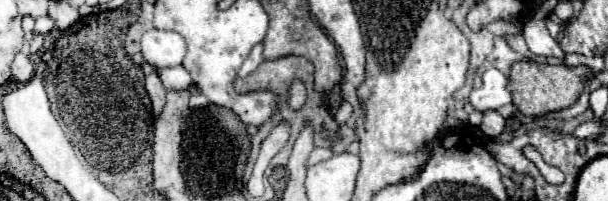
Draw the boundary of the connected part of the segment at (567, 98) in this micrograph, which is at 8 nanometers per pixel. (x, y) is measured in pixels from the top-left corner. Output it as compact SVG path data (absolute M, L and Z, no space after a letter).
M515 62L509 74L509 92L513 96L513 104L525 116L541 116L547 112L563 110L575 104L577 96L583 90L583 82L591 72L583 66L551 66L551 64L537 64L537 62Z

